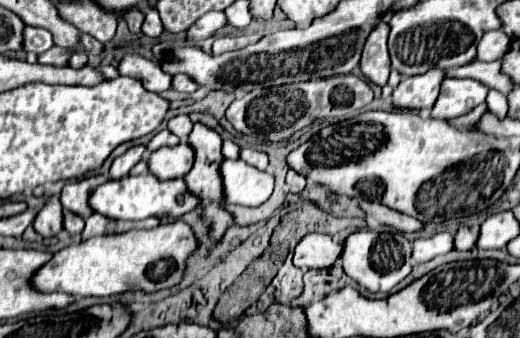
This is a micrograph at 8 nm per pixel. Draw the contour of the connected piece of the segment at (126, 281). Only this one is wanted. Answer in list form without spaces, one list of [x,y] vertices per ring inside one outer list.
[[[183,220],[159,224],[151,230],[105,234],[71,244],[33,274],[33,286],[41,292],[67,292],[71,296],[111,296],[133,288],[155,292],[175,286],[183,276],[185,258],[195,250],[195,236]]]

